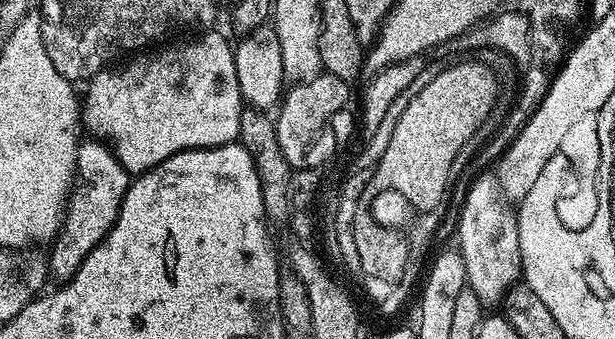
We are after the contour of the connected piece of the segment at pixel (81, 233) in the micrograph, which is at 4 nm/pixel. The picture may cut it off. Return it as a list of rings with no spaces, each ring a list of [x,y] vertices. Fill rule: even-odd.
[[[89,140],[76,154],[76,174],[80,181],[73,187],[68,198],[68,205],[64,210],[64,228],[59,229],[53,239],[50,250],[50,266],[48,262],[48,274],[58,281],[58,284],[65,284],[73,278],[75,272],[80,268],[80,264],[89,256],[93,250],[102,243],[106,233],[110,231],[114,221],[118,219],[118,212],[122,209],[122,200],[126,196],[126,190],[130,187],[132,176],[119,164],[117,158],[101,141]]]

